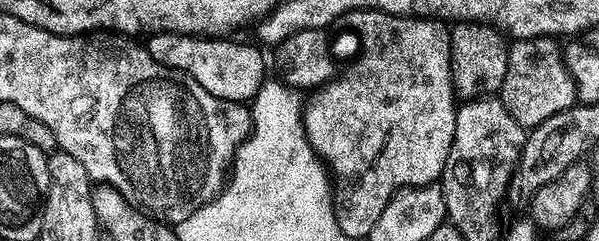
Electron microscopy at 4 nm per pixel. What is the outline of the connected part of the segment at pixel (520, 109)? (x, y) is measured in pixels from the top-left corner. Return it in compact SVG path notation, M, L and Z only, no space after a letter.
M554 37L515 41L507 51L507 70L498 96L509 115L527 131L575 105L575 84L563 62L560 42Z

